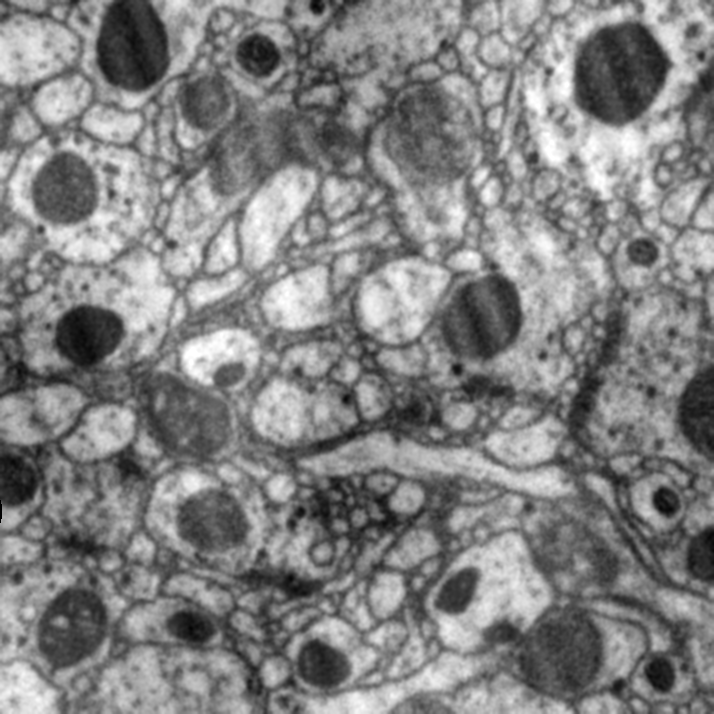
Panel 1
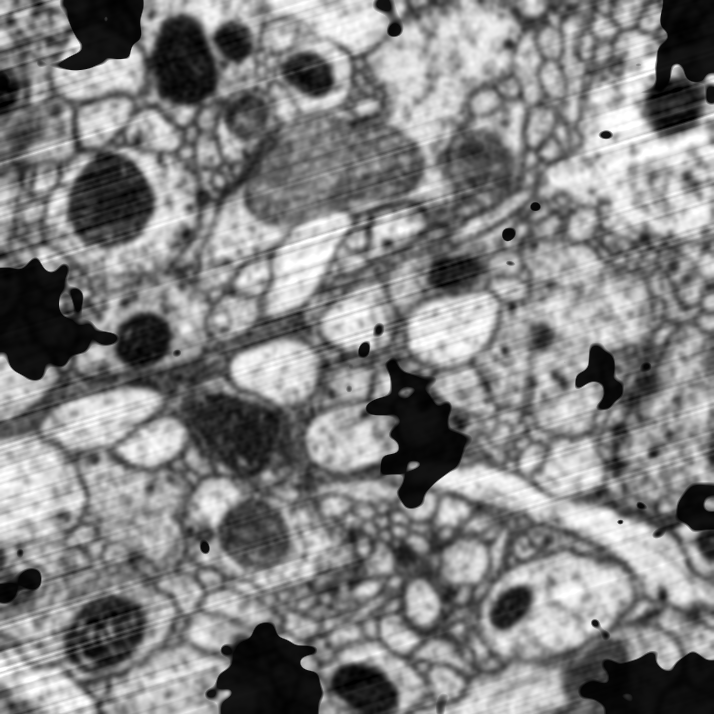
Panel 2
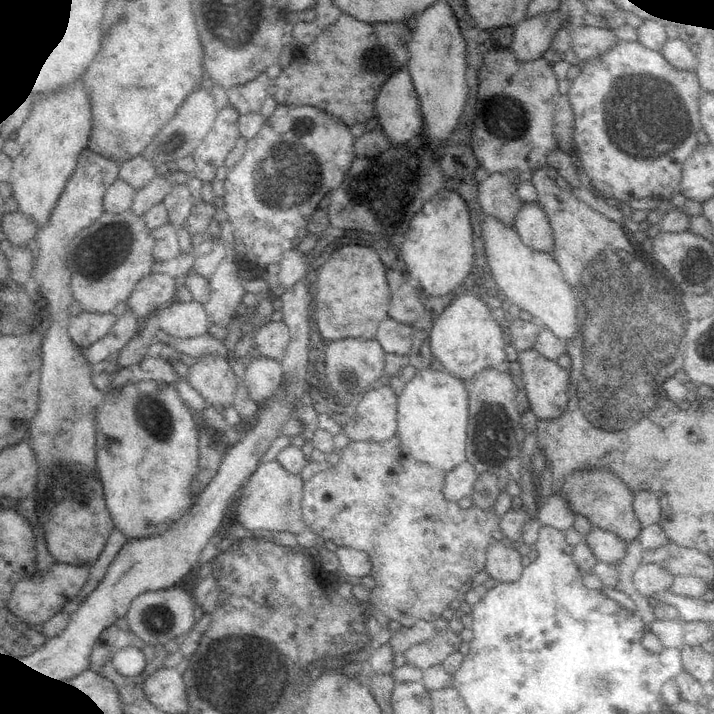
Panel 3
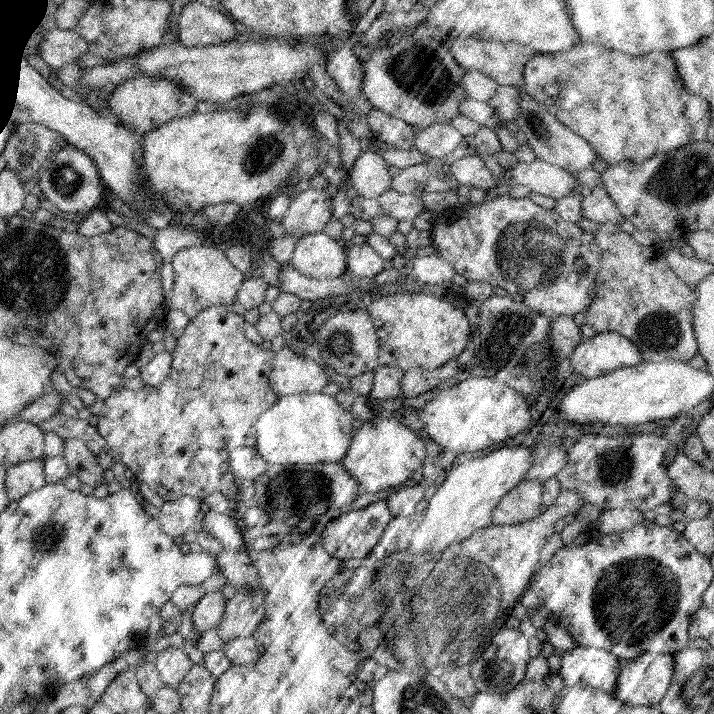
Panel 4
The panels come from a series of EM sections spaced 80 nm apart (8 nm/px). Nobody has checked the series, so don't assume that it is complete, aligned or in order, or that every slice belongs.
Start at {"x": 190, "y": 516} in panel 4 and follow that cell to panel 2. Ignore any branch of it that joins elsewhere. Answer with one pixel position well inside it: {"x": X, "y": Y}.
{"x": 579, "y": 227}

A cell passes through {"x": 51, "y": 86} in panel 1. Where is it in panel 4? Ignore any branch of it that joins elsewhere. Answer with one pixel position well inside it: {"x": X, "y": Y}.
{"x": 642, "y": 681}

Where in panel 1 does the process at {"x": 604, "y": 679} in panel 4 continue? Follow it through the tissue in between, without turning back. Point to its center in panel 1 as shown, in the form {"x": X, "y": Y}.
{"x": 103, "y": 122}

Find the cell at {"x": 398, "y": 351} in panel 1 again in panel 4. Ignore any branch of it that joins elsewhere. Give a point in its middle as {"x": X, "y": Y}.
{"x": 291, "y": 374}

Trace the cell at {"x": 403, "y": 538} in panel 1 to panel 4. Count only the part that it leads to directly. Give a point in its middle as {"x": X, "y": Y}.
{"x": 310, "y": 211}

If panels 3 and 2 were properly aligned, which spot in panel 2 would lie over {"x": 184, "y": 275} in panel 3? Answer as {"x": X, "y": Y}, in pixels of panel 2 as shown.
{"x": 378, "y": 610}

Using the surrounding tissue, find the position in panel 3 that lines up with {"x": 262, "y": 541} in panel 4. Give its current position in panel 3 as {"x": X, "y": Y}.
{"x": 536, "y": 477}

